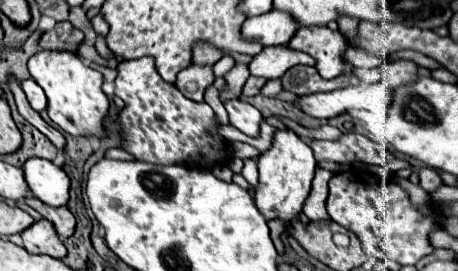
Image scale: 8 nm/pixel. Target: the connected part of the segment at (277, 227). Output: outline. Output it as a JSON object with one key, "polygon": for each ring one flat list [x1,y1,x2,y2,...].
{"polygon":[[273,219,268,222,268,226,270,229,270,235,275,245,275,248,278,254,281,255,284,252,284,245,280,239,280,234,285,231,283,223,281,223,279,219]]}

